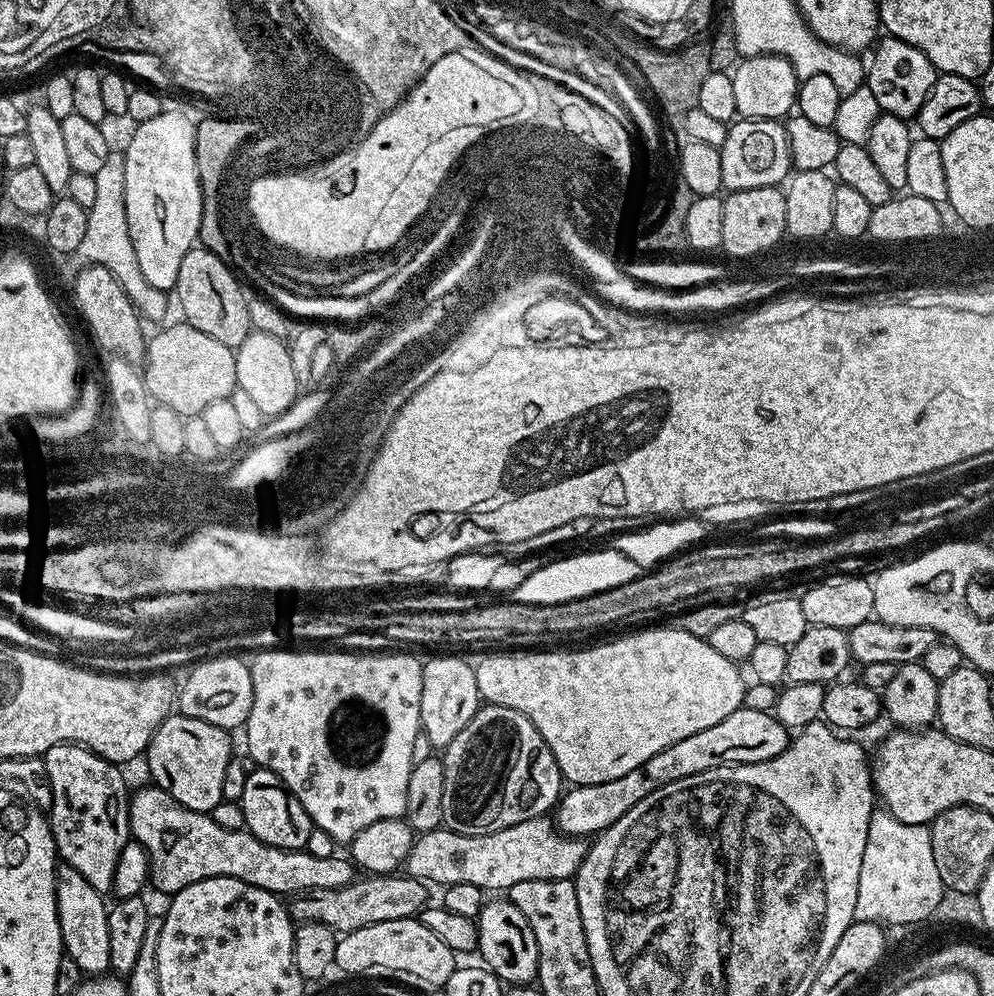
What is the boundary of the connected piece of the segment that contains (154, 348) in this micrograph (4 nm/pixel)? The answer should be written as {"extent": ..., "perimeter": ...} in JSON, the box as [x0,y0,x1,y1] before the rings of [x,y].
{"extent":[142,322,238,418],"perimeter":[[[179,322],[180,324],[172,324],[169,328],[164,328],[156,337],[149,339],[146,344],[146,351],[142,357],[142,375],[144,379],[144,384],[147,388],[148,395],[151,397],[156,404],[164,404],[166,407],[172,408],[174,411],[178,412],[181,417],[187,418],[200,413],[206,406],[210,406],[210,402],[215,400],[226,400],[231,397],[232,393],[236,391],[238,385],[236,382],[236,354],[235,351],[226,346],[222,346],[222,342],[218,342],[218,338],[210,338],[210,334],[202,334],[202,330],[198,330],[194,326],[190,326],[187,322]]]}

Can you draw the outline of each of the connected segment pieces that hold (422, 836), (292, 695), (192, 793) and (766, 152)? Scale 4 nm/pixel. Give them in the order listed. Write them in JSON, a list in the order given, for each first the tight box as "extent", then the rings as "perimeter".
[{"extent":[406,815,589,890],"perimeter":[[[547,815],[535,816],[518,826],[490,834],[462,834],[446,827],[419,833],[406,861],[407,875],[429,885],[470,882],[485,890],[507,890],[517,882],[572,880],[582,866],[589,845],[579,836],[566,836]]]},{"extent":[246,650,423,846],"perimeter":[[[277,650],[274,652],[258,652],[251,657],[250,667],[252,670],[252,681],[254,682],[254,698],[250,706],[250,714],[248,715],[248,722],[246,725],[246,733],[248,732],[248,756],[247,759],[251,761],[257,768],[265,768],[274,774],[278,774],[278,778],[284,783],[285,788],[298,798],[298,802],[302,802],[302,806],[306,810],[306,814],[310,814],[313,825],[317,829],[320,828],[332,840],[337,840],[338,843],[344,846],[351,845],[354,838],[358,838],[358,834],[362,834],[362,830],[366,830],[366,826],[372,825],[379,820],[386,818],[401,819],[406,810],[406,782],[410,782],[410,770],[412,769],[412,762],[410,754],[414,749],[414,738],[421,732],[420,726],[420,703],[422,702],[422,670],[423,663],[418,659],[415,660],[412,656],[407,656],[404,652],[388,652],[385,656],[371,656],[368,652],[284,652],[285,650]]]},{"extent":[146,714,234,814],"perimeter":[[[169,714],[158,726],[154,738],[148,744],[146,761],[155,787],[169,792],[182,806],[195,812],[211,814],[214,806],[224,799],[222,778],[226,778],[226,766],[234,759],[229,729],[210,726],[198,718]]]},{"extent":[719,120,792,192],"perimeter":[[[745,120],[733,121],[729,127],[726,140],[719,148],[721,159],[721,175],[723,189],[729,192],[775,187],[783,183],[792,170],[792,155],[790,154],[788,129],[780,120]]]}]

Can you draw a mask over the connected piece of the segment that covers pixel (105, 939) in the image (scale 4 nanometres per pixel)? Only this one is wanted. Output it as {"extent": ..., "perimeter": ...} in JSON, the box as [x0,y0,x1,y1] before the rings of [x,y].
{"extent":[56,863,110,977],"perimeter":[[[61,863],[56,870],[56,909],[58,910],[58,926],[62,930],[62,942],[67,956],[74,962],[78,962],[81,973],[89,977],[107,973],[110,969],[110,926],[108,925],[109,905],[104,904],[105,897],[78,870],[74,870],[69,864]]]}

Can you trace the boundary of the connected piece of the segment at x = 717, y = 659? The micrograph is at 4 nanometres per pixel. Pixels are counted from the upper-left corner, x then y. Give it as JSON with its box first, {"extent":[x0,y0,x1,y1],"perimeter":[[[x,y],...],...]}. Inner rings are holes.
{"extent":[475,626,746,785],"perimeter":[[[669,626],[669,628],[648,628],[645,632],[636,632],[633,636],[624,636],[621,640],[612,640],[609,644],[596,644],[593,648],[580,648],[577,652],[512,652],[509,656],[484,656],[475,661],[476,681],[481,697],[487,703],[498,706],[510,706],[510,710],[518,710],[534,722],[538,734],[550,746],[554,754],[554,762],[558,762],[561,777],[569,785],[597,784],[610,782],[610,778],[622,778],[622,774],[630,774],[637,766],[642,766],[646,758],[654,758],[666,746],[674,746],[674,742],[682,742],[682,738],[690,738],[690,734],[698,734],[698,730],[706,730],[726,718],[726,714],[734,714],[744,703],[744,690],[746,680],[740,677],[741,669],[732,660],[722,658],[707,642],[707,639],[686,634],[682,629]]]}

